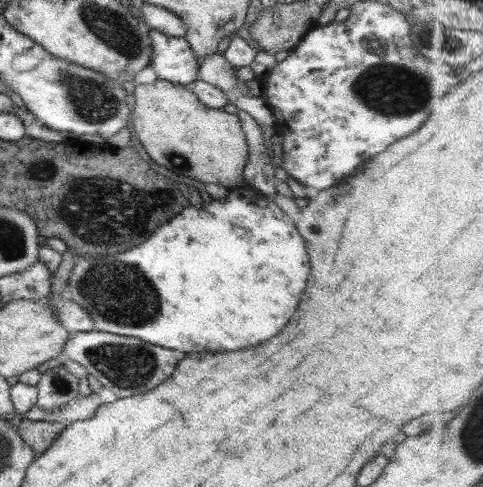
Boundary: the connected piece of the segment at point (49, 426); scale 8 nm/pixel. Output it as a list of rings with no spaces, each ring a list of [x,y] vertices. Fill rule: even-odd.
[[[21,419],[16,431],[19,436],[31,447],[35,456],[47,450],[48,446],[57,438],[57,435],[64,429],[66,423],[58,420],[32,421]]]

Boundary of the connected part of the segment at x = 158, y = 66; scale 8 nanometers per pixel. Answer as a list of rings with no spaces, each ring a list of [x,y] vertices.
[[[149,30],[151,57],[148,65],[157,80],[171,82],[183,87],[194,82],[198,61],[183,38],[174,38]]]

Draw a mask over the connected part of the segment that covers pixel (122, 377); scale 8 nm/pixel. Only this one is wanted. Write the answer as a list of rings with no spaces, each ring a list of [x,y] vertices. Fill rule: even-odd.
[[[93,329],[70,333],[62,348],[62,359],[69,358],[81,364],[103,388],[111,390],[117,398],[125,398],[147,392],[167,380],[177,364],[177,358],[171,352],[133,337]]]

